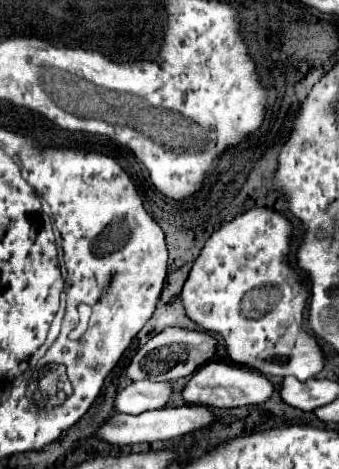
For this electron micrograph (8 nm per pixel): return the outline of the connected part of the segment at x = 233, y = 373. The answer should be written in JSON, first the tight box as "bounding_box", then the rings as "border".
{"bounding_box":[182,363,274,409],"border":[[[206,363],[200,367],[192,379],[186,383],[182,389],[182,399],[188,405],[204,405],[204,407],[216,407],[216,409],[234,409],[234,407],[244,407],[244,405],[258,405],[264,403],[274,391],[274,385],[260,373],[238,367],[232,363]]]}

